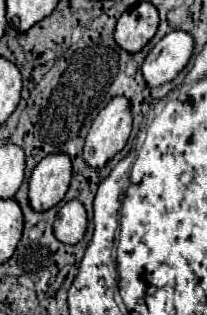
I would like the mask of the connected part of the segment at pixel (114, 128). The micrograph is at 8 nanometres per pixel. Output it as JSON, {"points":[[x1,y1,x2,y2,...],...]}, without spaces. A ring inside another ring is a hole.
{"points":[[115,96,97,114,85,146,83,158,91,168,101,168,111,160,127,142,131,134,131,100,125,96]]}

